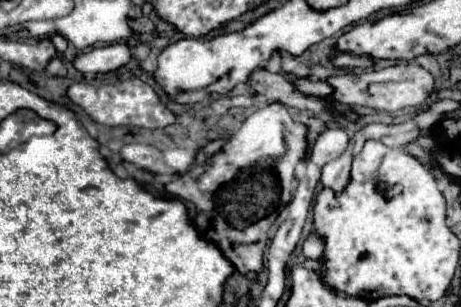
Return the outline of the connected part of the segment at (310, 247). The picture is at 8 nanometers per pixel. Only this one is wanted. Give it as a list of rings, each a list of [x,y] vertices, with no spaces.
[[[315,235],[307,237],[305,243],[303,243],[303,253],[305,253],[305,257],[321,259],[321,255],[323,255],[323,241],[319,237],[315,237]]]

